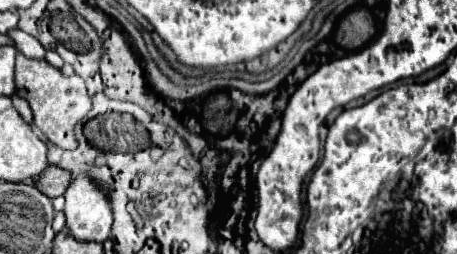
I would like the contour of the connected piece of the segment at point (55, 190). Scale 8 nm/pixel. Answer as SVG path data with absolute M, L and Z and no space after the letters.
M48 166L44 170L44 174L40 174L40 178L36 178L36 182L34 182L34 186L38 186L38 190L44 192L48 198L62 196L66 192L68 184L70 184L70 174L56 166Z

